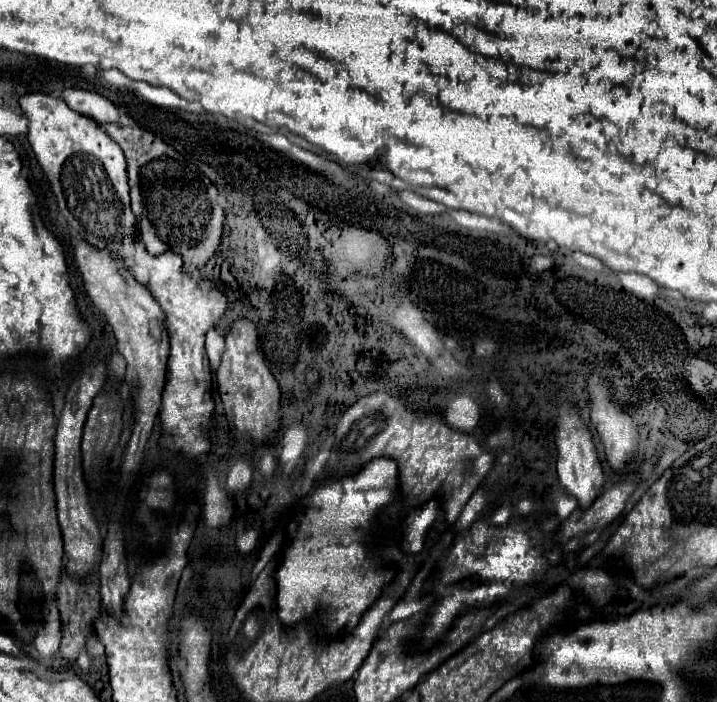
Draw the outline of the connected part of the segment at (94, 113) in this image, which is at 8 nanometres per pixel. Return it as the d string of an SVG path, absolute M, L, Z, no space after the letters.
M67 88L67 90L63 90L61 98L67 102L67 106L71 110L75 110L87 118L93 118L99 124L119 120L119 110L115 108L115 104L111 104L107 98L103 98L97 92Z

